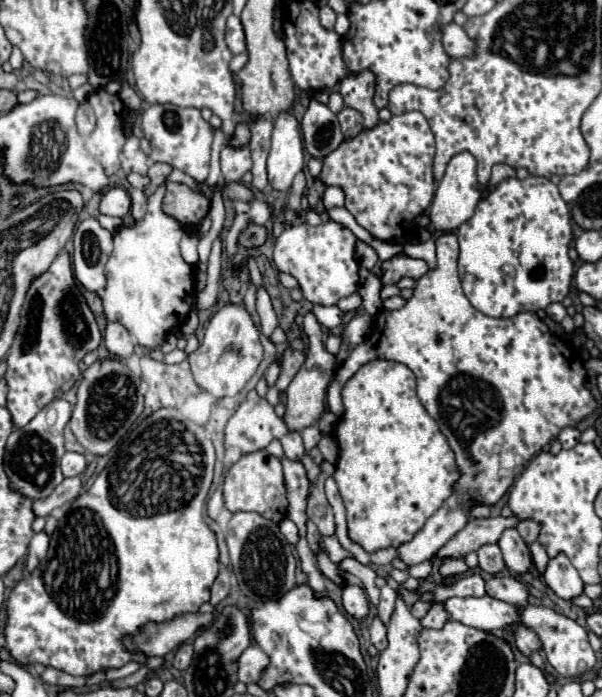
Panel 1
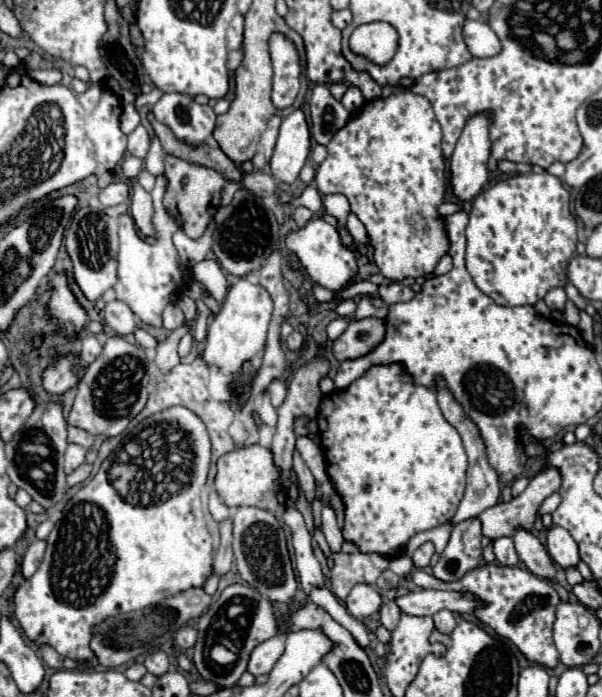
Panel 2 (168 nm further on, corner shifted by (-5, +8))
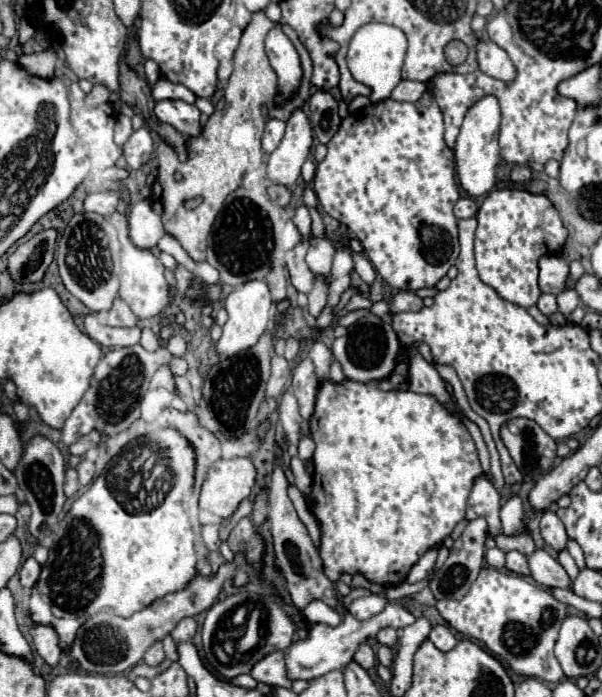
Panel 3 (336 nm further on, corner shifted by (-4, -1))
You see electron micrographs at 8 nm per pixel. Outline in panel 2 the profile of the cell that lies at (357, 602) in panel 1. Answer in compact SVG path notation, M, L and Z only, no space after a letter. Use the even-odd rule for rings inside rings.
M356 584L346 598L348 612L358 620L364 620L370 614L378 612L380 604L382 604L382 596L378 594L378 590L374 590L368 584Z

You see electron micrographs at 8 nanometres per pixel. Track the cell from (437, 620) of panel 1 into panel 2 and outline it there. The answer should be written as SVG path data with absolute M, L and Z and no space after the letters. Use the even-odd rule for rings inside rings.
M440 610L432 618L434 618L436 630L442 632L442 634L450 634L456 628L456 618L454 618L454 614L450 610Z

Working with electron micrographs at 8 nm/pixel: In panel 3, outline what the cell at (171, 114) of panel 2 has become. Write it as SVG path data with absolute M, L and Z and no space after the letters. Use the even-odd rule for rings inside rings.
M159 101L155 105L155 115L159 121L175 127L187 137L197 137L203 131L201 113L195 105L183 101Z

